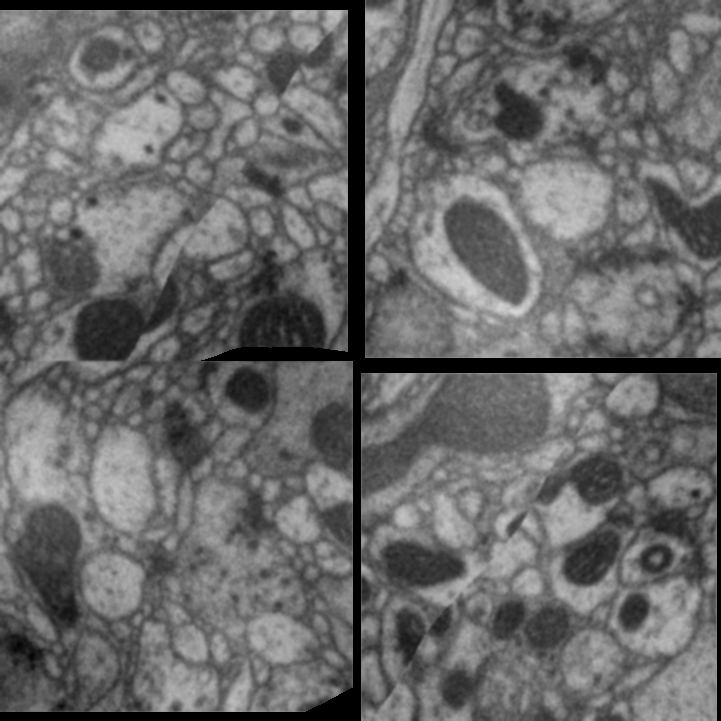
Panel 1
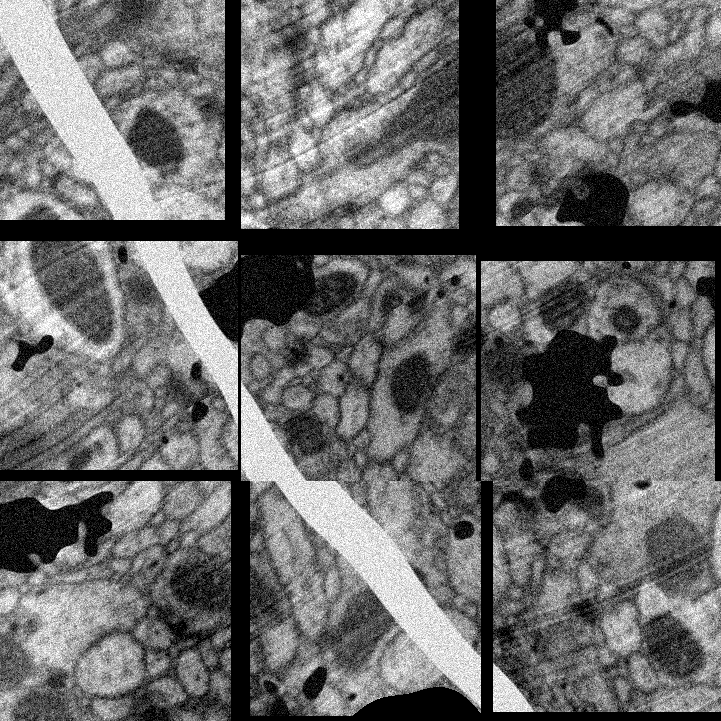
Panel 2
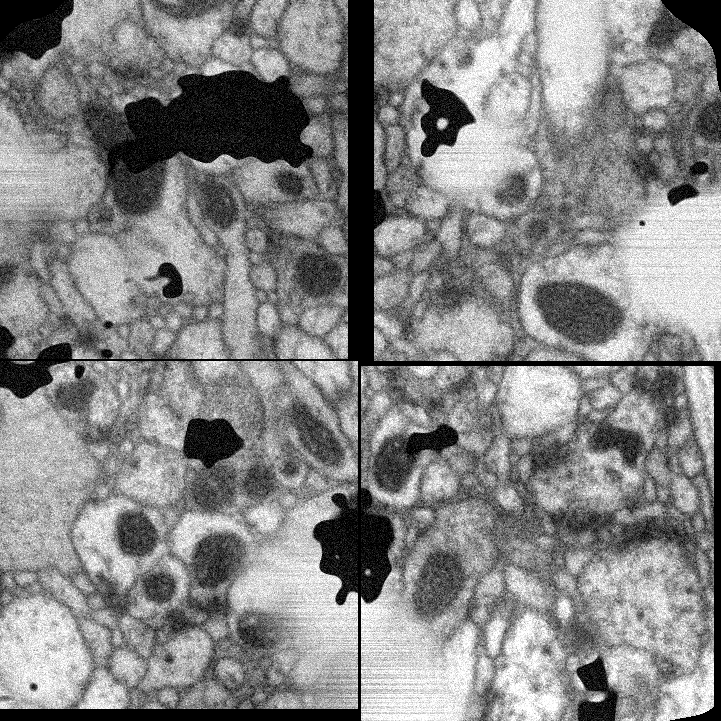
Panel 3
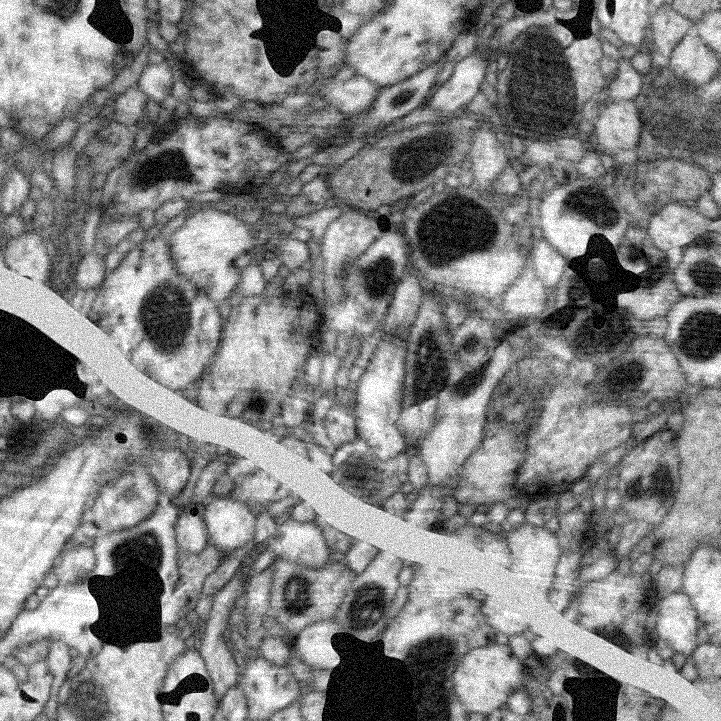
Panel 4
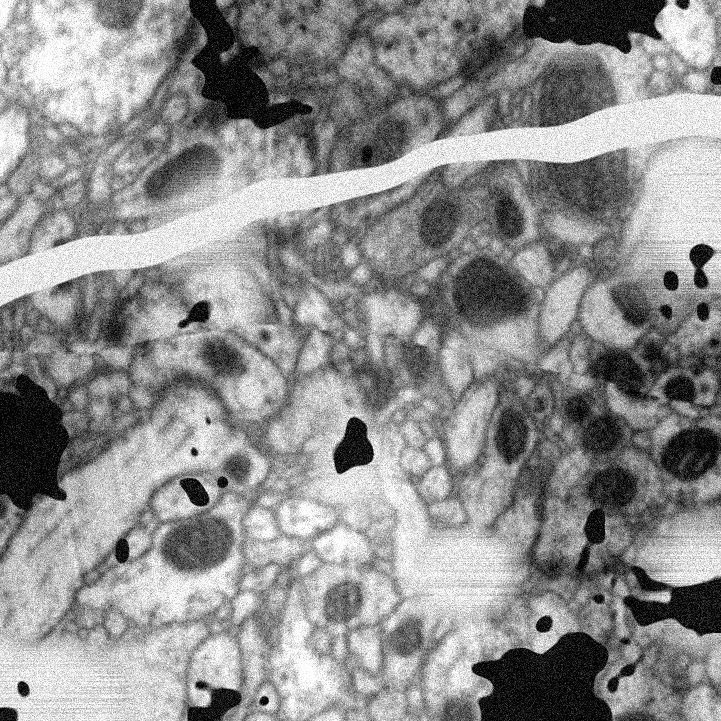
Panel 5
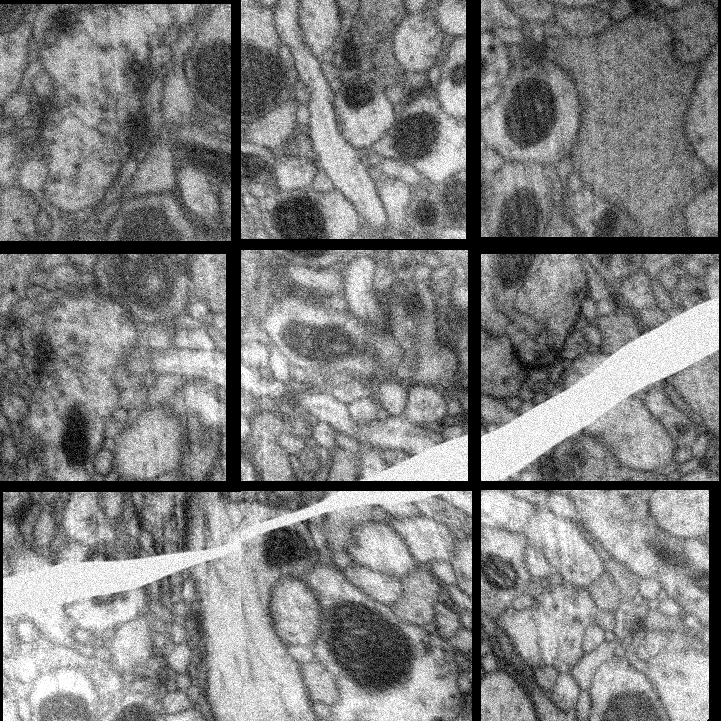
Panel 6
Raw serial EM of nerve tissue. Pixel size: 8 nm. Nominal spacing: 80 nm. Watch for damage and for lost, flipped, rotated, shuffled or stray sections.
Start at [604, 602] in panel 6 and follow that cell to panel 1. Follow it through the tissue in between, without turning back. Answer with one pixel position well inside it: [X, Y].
[4, 583]

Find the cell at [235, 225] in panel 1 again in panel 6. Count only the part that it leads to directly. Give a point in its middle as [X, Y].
[504, 709]

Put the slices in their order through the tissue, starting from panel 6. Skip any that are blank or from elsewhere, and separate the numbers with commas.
6, 5, 4, 3, 1, 2

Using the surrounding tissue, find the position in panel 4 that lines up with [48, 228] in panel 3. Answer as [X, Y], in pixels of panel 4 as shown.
[533, 663]

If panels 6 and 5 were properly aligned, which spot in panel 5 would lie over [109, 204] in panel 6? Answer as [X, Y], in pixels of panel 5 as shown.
[398, 84]

